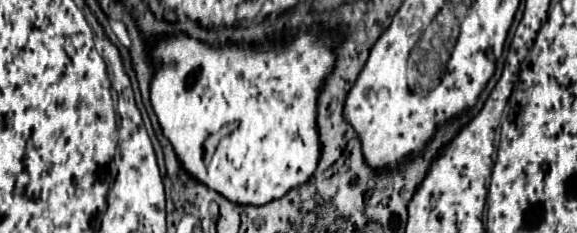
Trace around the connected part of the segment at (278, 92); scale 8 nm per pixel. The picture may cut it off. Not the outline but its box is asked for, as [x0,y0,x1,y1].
[147,23,345,205]

